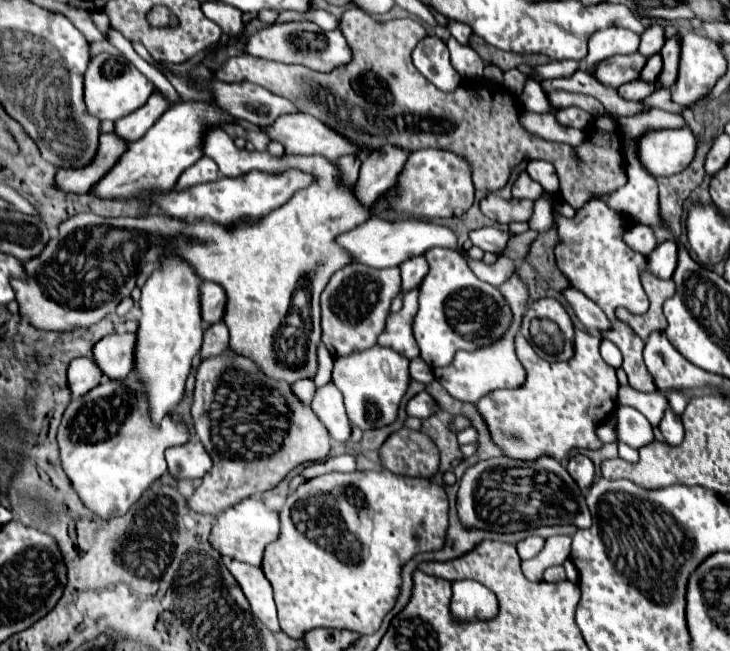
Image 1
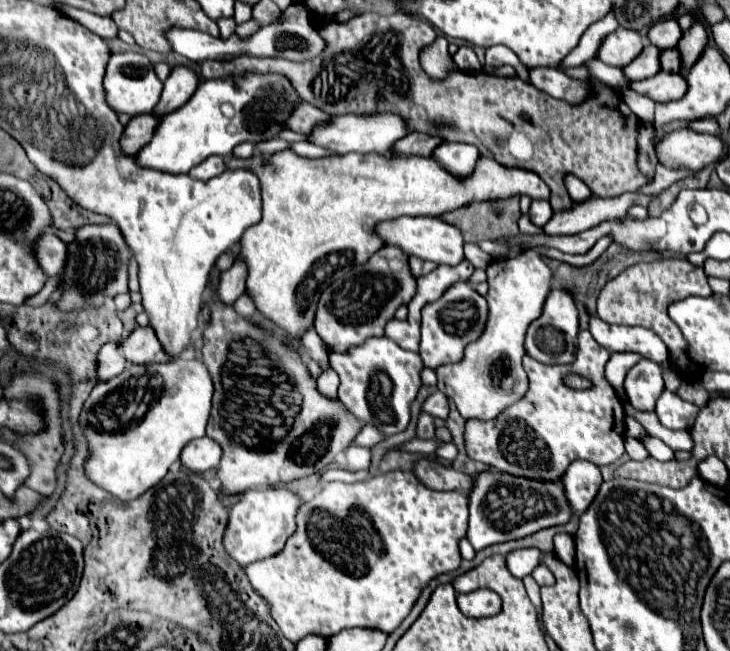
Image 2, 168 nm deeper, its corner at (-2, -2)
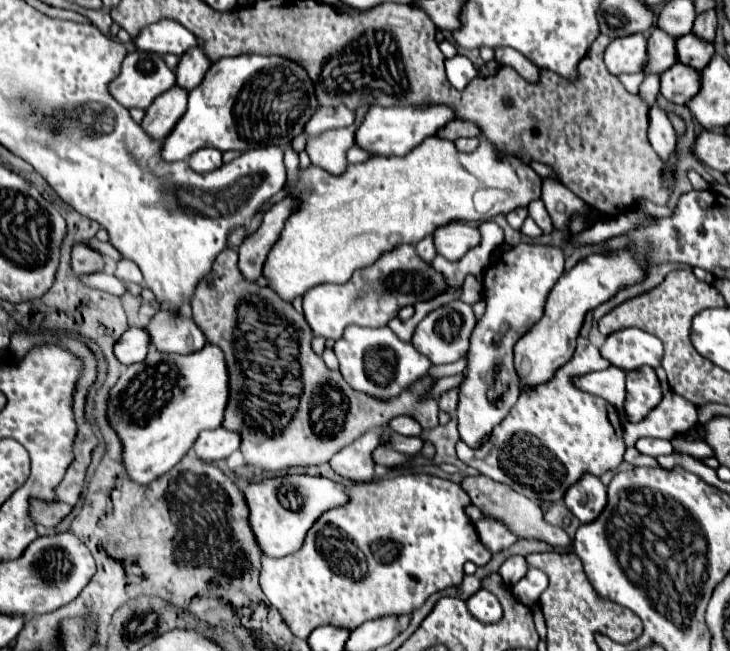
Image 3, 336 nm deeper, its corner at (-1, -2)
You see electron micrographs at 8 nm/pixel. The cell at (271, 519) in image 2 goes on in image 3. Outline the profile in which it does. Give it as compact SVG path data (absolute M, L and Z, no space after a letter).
M283 476L265 478L243 488L243 496L249 508L249 526L263 556L287 556L303 544L303 538L315 518L331 506L347 502L343 486L321 476Z

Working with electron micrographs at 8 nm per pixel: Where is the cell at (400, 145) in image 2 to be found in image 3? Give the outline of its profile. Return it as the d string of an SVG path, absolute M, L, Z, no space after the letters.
M451 120L447 122L447 126L439 128L437 138L443 138L443 140L457 140L461 136L479 136L479 130L475 130L475 126L471 126L471 122L463 122L463 120Z

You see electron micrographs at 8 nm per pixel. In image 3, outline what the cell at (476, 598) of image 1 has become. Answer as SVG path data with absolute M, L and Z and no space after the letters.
M483 588L477 590L471 598L467 598L465 604L467 604L469 612L483 624L501 620L501 604L499 604L499 600L491 592L487 592Z

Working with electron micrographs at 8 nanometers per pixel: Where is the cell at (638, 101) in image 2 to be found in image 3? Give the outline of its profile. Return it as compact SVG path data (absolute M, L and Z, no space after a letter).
M655 74L645 76L645 80L643 80L641 88L639 88L639 98L645 100L649 108L653 108L657 96L659 96L659 76L655 76Z

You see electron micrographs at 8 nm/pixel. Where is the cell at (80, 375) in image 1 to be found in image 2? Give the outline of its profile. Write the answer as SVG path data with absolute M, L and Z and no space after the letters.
M108 342L102 346L98 354L98 376L100 380L108 380L118 376L126 366L126 358L120 354L120 342Z

